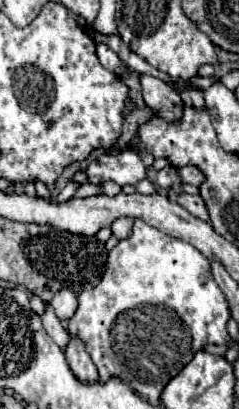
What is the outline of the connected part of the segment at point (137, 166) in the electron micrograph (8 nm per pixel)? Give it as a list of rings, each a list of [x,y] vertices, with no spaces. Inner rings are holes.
[[[118,150],[116,154],[102,154],[92,160],[86,168],[88,184],[104,184],[104,182],[116,182],[116,184],[136,184],[138,180],[146,178],[146,168],[140,160],[140,156],[132,150]]]

